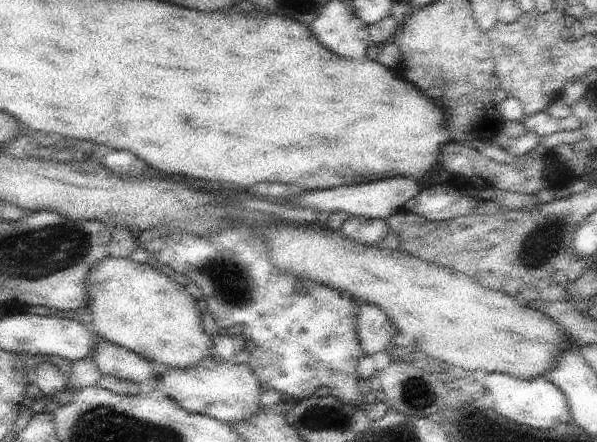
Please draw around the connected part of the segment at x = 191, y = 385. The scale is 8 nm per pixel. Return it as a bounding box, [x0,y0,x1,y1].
[154,358,264,426]

